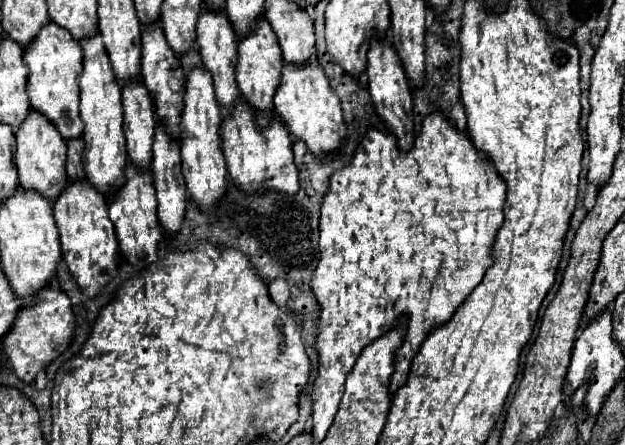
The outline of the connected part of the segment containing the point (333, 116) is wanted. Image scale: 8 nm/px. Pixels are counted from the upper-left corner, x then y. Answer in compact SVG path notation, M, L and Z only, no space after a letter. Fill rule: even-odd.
M313 59L307 65L285 65L281 75L281 85L275 95L275 113L283 119L289 133L307 145L307 149L317 157L325 159L327 155L333 155L341 147L347 127L341 115L339 97L329 85L329 79L325 77L321 65Z

